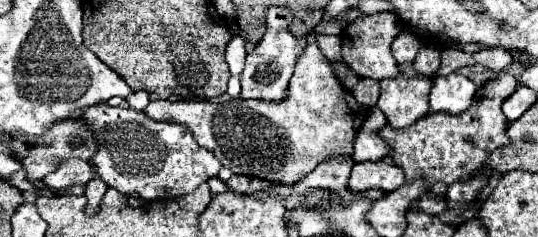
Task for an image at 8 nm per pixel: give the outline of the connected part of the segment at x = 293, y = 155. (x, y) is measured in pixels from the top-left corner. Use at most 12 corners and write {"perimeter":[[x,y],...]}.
{"perimeter":[[315,41],[281,103],[149,101],[223,167],[297,183],[367,117]]}

